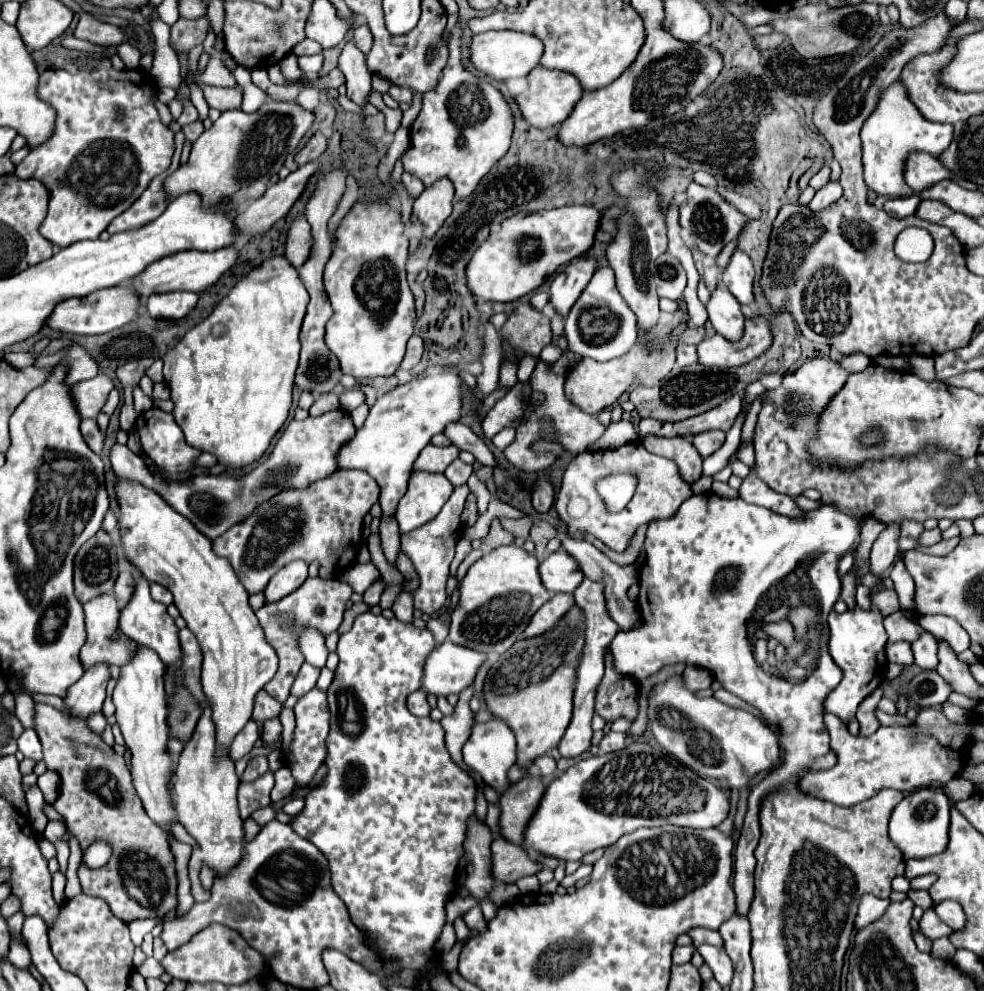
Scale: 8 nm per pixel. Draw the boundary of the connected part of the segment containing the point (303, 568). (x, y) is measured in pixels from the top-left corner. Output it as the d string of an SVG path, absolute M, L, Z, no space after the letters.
M292 560L282 570L278 570L276 576L272 576L272 580L268 582L264 590L266 602L276 602L284 598L286 594L294 592L306 578L308 578L308 564L304 560Z

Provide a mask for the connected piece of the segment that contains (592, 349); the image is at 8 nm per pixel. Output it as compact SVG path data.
M610 266L598 268L566 318L566 338L570 350L580 356L606 362L626 354L636 344L636 336L638 336L636 314L628 308L626 300L620 296L612 268Z

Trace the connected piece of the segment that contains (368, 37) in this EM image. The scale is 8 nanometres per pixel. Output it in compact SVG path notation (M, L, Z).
M362 24L362 26L358 26L358 28L354 30L354 40L356 40L356 46L358 46L364 54L370 52L370 48L372 48L372 32L370 32L370 28L368 28L366 24Z

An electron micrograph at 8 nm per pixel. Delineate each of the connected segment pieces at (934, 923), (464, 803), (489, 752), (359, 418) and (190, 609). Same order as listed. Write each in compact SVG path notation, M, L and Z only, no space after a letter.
M926 910L924 916L922 916L922 922L920 922L920 932L930 938L930 940L936 940L936 938L942 938L942 936L950 936L952 934L952 928L948 928L948 924L944 924L934 910Z
M364 612L354 620L354 626L340 636L338 640L338 656L340 656L340 664L336 668L336 676L334 682L328 688L328 704L330 704L330 712L332 712L332 722L330 722L330 734L326 738L326 768L328 774L322 780L322 784L314 790L308 792L306 806L300 814L296 814L290 822L292 830L310 840L314 846L318 846L324 856L330 862L330 872L332 872L332 886L334 892L344 900L352 922L356 924L356 928L360 928L372 942L372 946L376 948L376 952L386 958L386 960L396 960L402 968L412 968L412 970L422 970L424 966L428 966L430 960L434 960L434 944L442 934L442 928L446 924L446 902L452 898L452 894L456 892L456 868L458 868L458 858L462 854L462 844L466 838L466 830L468 830L468 818L474 814L476 808L476 784L474 780L460 770L446 746L444 746L444 728L440 726L440 722L434 722L432 718L418 718L412 716L406 708L406 698L408 694L416 692L422 684L422 676L424 676L424 662L428 658L428 654L434 650L434 638L426 628L416 628L414 624L406 624L400 622L396 618L388 620L382 614L374 616L372 612Z
M492 718L490 722L474 724L470 738L462 746L462 756L464 756L464 762L470 768L474 768L484 778L484 782L492 786L498 794L506 792L512 786L508 780L508 770L512 764L516 764L516 738L512 728L504 720Z
M365 403L361 404L358 408L355 408L354 410L352 410L352 412L350 412L352 422L357 429L363 426L368 412L369 408Z
M116 480L114 490L116 490L118 506L120 506L118 528L120 528L124 558L132 566L136 566L148 582L158 582L172 592L174 604L180 610L180 616L186 620L188 628L196 634L202 646L202 652L204 652L202 690L212 710L212 722L216 726L218 756L228 756L234 736L252 718L256 694L274 678L278 668L278 656L274 648L266 642L262 626L258 624L256 614L252 612L248 604L248 592L244 592L244 586L236 580L236 574L232 572L232 566L228 564L228 560L214 554L212 542L204 534L200 534L182 514L178 514L158 492L152 492L140 482Z

